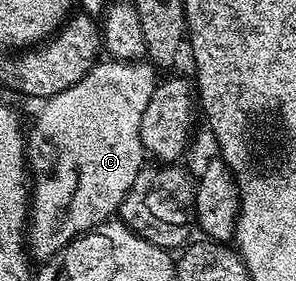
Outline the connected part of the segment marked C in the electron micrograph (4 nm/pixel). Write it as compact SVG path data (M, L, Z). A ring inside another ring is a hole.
M100 59L93 65L92 69L74 87L66 87L58 95L47 98L40 109L40 114L36 117L36 122L26 133L26 156L28 158L28 167L30 170L30 212L28 215L28 228L26 230L26 248L33 258L37 257L37 262L43 263L56 254L59 249L66 247L81 233L86 233L97 225L103 225L119 210L122 199L130 191L130 187L136 181L136 176L140 174L141 169L146 165L146 154L140 128L142 127L142 111L146 111L146 103L150 103L150 95L154 95L158 84L158 73L147 60L117 61L113 59Z

